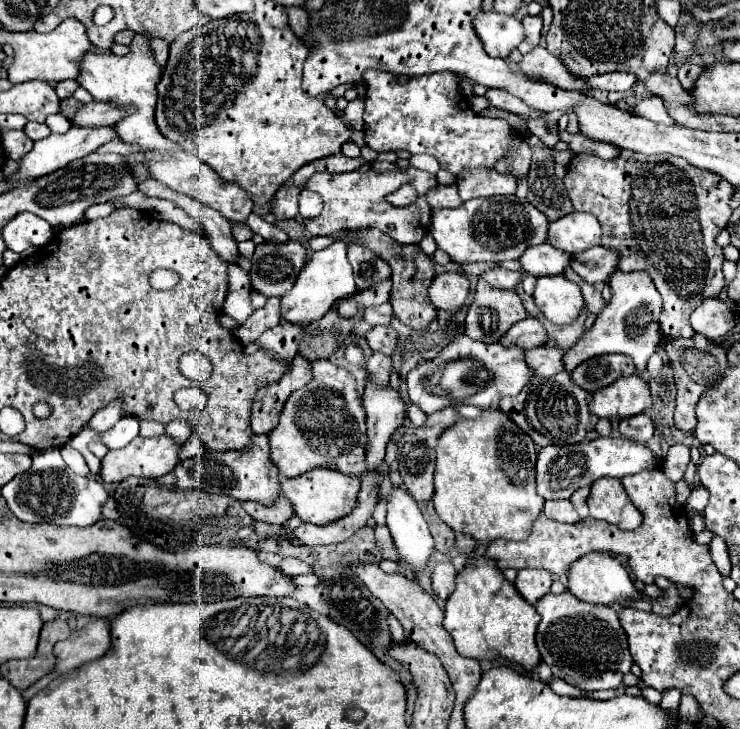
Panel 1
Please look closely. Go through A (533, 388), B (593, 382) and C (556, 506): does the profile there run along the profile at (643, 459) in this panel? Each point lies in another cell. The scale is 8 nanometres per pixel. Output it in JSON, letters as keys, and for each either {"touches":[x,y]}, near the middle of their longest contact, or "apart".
{"A":{"touches":[561,444]},"B":"apart","C":{"touches":[557,499]}}

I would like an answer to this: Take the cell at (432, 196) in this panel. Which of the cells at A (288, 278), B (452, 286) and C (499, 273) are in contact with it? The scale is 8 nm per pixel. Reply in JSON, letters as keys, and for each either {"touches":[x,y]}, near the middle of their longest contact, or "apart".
{"A":"apart","B":"apart","C":"apart"}

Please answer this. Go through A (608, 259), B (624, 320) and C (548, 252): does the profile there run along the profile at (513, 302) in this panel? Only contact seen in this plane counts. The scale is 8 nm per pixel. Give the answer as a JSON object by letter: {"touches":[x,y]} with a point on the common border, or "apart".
{"A":"apart","B":"apart","C":"apart"}

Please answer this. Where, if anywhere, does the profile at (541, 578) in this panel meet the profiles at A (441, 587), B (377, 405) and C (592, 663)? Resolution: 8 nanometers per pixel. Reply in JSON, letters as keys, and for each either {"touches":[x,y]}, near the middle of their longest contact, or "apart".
{"A":"apart","B":"apart","C":{"touches":[541,597]}}

